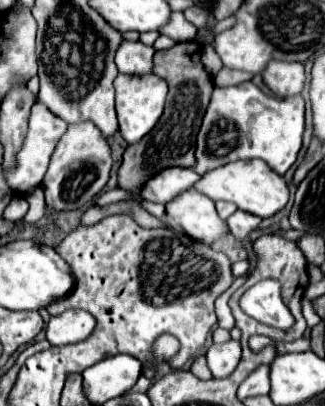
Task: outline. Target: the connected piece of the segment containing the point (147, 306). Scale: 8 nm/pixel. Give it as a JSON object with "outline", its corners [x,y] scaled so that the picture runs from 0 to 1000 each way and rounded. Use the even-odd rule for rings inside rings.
{"outline":[[[338,530],[338,534],[314,539],[314,549],[295,549],[283,559],[240,554],[240,564],[222,569],[172,608],[172,623],[191,638],[203,638],[209,653],[222,658],[234,702],[228,702],[228,717],[203,736],[160,746],[148,756],[148,771],[185,776],[209,761],[265,761],[302,791],[289,820],[271,835],[228,845],[228,850],[203,850],[203,855],[154,855],[154,860],[92,879],[92,899],[111,919],[123,919],[129,929],[148,929],[148,933],[178,933],[178,938],[197,938],[203,924],[215,924],[215,919],[252,919],[265,904],[314,889],[320,879],[363,874],[363,869],[394,869],[394,874],[443,889],[462,874],[474,835],[498,820],[529,820],[554,835],[560,860],[517,892],[526,906],[554,909],[585,884],[585,874],[597,874],[628,850],[640,815],[665,796],[658,741],[720,692],[720,682],[708,672],[708,643],[689,623],[658,618],[652,608],[634,608],[628,599],[609,599],[609,594],[585,589],[572,574],[548,574],[535,564],[431,559],[400,530]],[[449,692],[455,692],[455,702],[462,702],[462,692],[492,692],[492,702],[480,702],[474,732],[462,732],[462,736],[449,732],[449,717],[443,717]]]}

